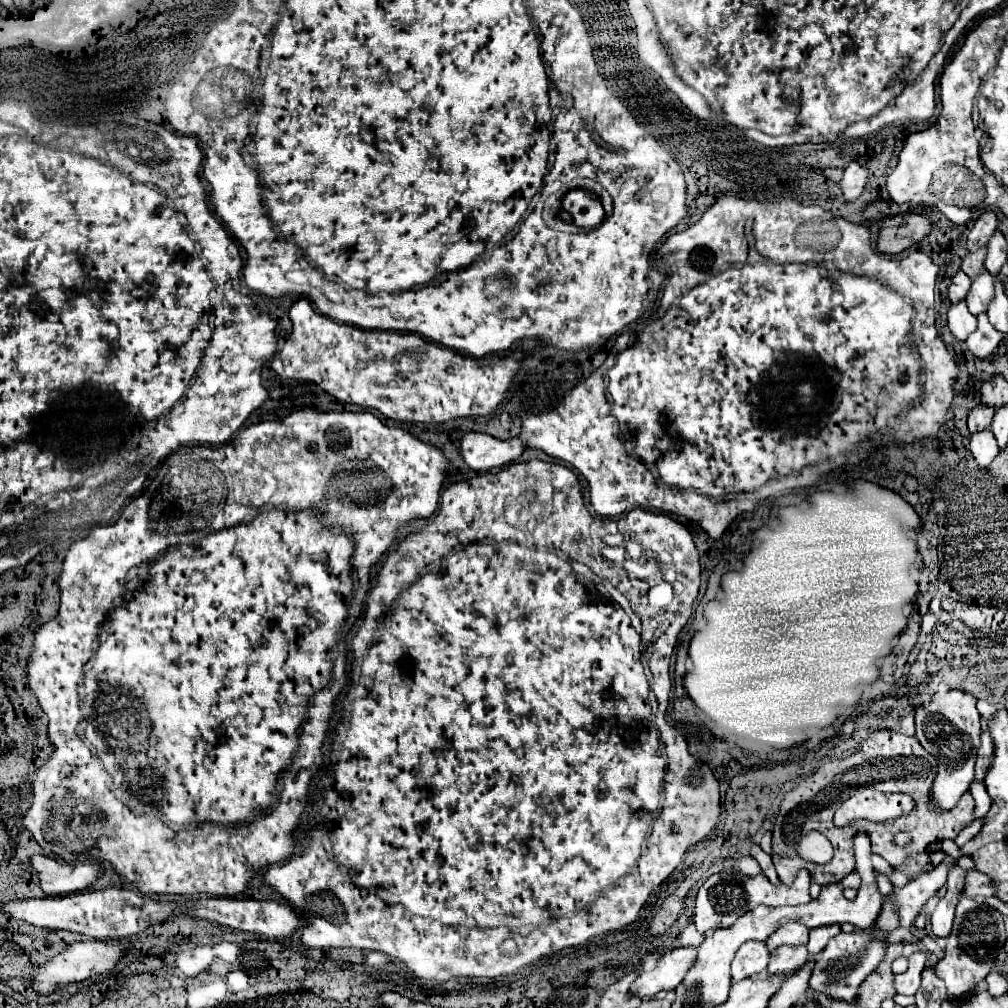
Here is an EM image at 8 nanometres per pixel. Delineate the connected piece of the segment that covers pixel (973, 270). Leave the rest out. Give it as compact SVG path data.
M979 249L979 251L975 251L975 253L969 253L969 255L963 259L961 271L967 273L971 279L975 279L975 277L981 273L981 269L983 269L985 257L987 257L987 251L985 251L985 249Z

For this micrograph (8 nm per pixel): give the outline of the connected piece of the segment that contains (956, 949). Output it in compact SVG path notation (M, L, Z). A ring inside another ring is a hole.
M967 895L959 899L957 913L955 913L955 925L951 935L947 937L947 949L945 956L935 966L936 975L945 981L949 997L965 997L971 993L979 983L985 981L989 971L995 967L995 961L999 957L999 949L1007 941L1003 915L985 903L979 903Z

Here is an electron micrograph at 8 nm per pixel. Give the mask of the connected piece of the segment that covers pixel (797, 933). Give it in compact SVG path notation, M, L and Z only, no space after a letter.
M787 923L785 929L775 931L769 939L767 939L767 947L769 951L777 949L779 945L807 945L809 939L809 929L801 923Z

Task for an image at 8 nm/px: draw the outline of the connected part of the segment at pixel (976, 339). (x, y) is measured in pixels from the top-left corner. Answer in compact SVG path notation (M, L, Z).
M981 313L977 319L979 319L977 331L971 333L965 343L967 343L969 351L971 351L977 359L987 359L987 357L991 357L991 355L997 351L999 343L1001 343L1005 337L1003 337L1003 333L997 333L995 327L991 327L991 323L989 323L989 319L987 319L985 313Z

